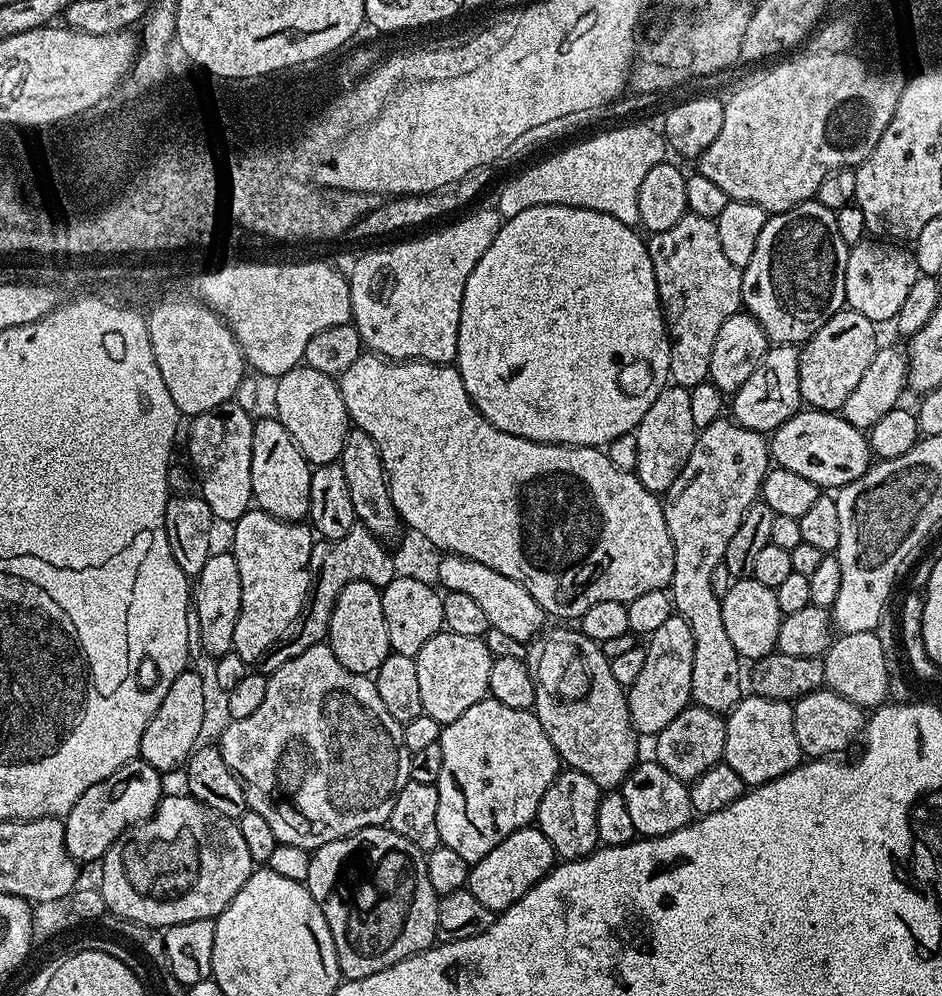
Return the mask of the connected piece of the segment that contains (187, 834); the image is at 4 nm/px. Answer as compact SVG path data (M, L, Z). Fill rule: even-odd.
M187 794L165 795L149 820L127 828L114 841L99 868L98 887L105 909L113 916L133 920L153 930L163 930L182 922L215 920L254 871L239 823L233 817L218 814L218 810L210 810L210 806Z

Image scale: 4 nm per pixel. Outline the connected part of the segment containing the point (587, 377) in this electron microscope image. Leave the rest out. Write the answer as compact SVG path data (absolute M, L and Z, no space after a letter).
M557 204L530 206L530 210L522 210L522 214L514 214L501 223L494 242L490 242L490 250L486 250L486 254L478 258L478 266L474 266L470 278L466 278L454 366L459 370L466 386L466 394L470 394L474 406L491 424L498 426L498 430L506 430L506 434L514 434L518 438L530 438L539 444L573 444L583 448L600 448L614 442L614 438L621 434L635 432L642 422L642 414L650 410L654 398L658 398L658 394L669 383L672 341L665 328L664 309L660 306L648 246L645 237L633 225L623 224L610 214L589 208Z

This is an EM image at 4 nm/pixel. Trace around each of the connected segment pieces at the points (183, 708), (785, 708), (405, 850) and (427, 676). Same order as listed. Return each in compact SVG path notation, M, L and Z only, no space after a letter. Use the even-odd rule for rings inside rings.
M185 670L174 678L162 706L154 710L146 734L142 734L139 759L154 766L161 774L168 774L175 768L183 769L201 743L200 735L204 732L204 680L193 670Z
M755 694L741 695L740 701L727 713L726 746L723 763L738 773L745 785L765 784L774 778L782 778L802 763L798 734L794 734L792 704L786 700L762 698Z
M363 828L315 849L306 883L330 926L344 980L378 974L378 970L393 968L398 962L417 956L437 943L440 902L434 886L430 886L430 874L426 874L426 854L418 850L414 842L406 842L402 834L394 834L392 828Z
M441 630L422 646L414 659L418 666L418 690L424 715L442 726L454 722L454 718L462 718L470 706L489 695L490 666L494 657L481 637Z

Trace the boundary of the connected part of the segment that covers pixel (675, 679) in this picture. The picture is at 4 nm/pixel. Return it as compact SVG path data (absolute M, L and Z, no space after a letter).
M681 616L666 618L660 629L647 637L646 662L642 665L642 674L626 690L628 709L632 727L641 737L655 737L661 732L682 709L689 707L692 700L692 671L694 670L694 634Z

